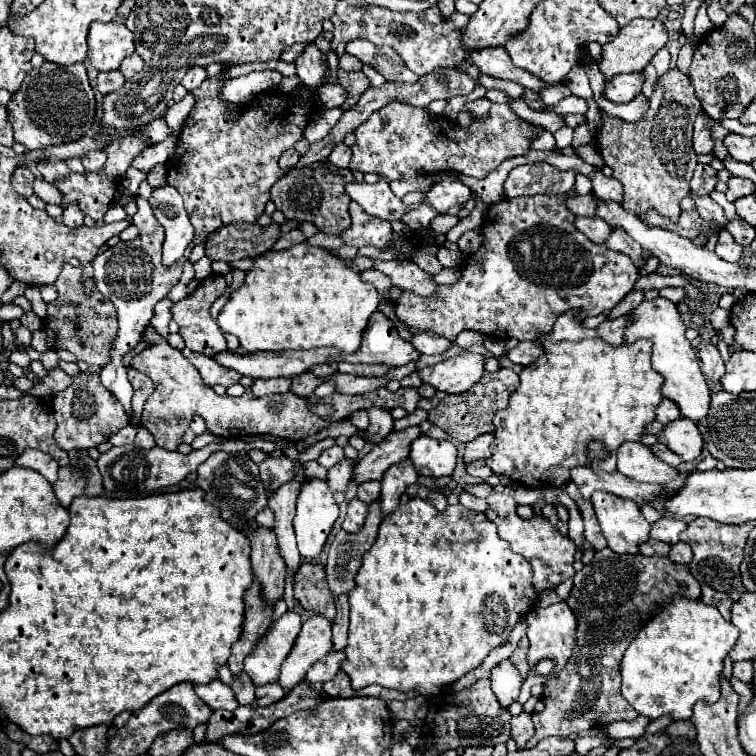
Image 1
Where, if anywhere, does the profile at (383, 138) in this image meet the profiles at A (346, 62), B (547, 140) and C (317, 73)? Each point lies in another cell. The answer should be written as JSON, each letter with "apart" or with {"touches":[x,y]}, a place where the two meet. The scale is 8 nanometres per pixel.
{"A":"apart","B":{"touches":[533,137]},"C":"apart"}

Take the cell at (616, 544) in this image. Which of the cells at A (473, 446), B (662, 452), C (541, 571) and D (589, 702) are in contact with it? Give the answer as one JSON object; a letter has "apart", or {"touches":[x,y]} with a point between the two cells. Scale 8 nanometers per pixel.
{"A":"apart","B":"apart","C":"apart","D":{"touches":[621,553]}}

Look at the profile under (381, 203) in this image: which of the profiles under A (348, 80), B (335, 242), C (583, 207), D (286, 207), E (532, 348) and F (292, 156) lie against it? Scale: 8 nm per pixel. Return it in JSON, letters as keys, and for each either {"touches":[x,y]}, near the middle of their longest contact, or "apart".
{"A":"apart","B":"apart","C":"apart","D":{"touches":[345,189]},"E":"apart","F":"apart"}

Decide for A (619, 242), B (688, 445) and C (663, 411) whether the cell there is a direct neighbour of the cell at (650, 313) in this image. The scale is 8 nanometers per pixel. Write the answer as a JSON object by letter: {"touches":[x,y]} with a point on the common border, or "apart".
{"A":"apart","B":{"touches":[689,419]},"C":{"touches":[675,403]}}

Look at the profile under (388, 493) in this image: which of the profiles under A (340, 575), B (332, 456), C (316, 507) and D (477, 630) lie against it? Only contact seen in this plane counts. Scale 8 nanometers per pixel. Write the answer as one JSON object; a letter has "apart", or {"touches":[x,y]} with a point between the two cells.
{"A":{"touches":[379,508]},"B":"apart","C":"apart","D":{"touches":[392,511]}}

